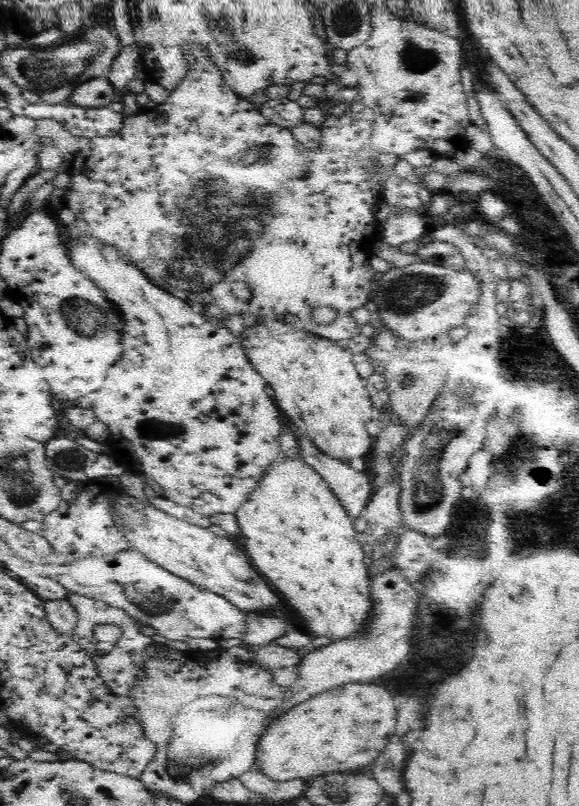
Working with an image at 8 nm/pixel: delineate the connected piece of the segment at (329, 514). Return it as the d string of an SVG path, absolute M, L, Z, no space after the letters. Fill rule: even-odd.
M292 449L286 450L285 460L270 468L270 472L235 513L240 531L238 540L246 548L254 568L264 578L272 580L270 586L282 596L282 602L288 604L296 616L308 618L308 630L312 636L326 636L330 642L338 642L358 638L366 632L372 600L368 586L370 570L364 560L369 560L371 554L364 554L366 546L362 540L362 546L356 542L355 526L342 503L330 492L326 482L312 468L308 468L308 464L304 464Z

